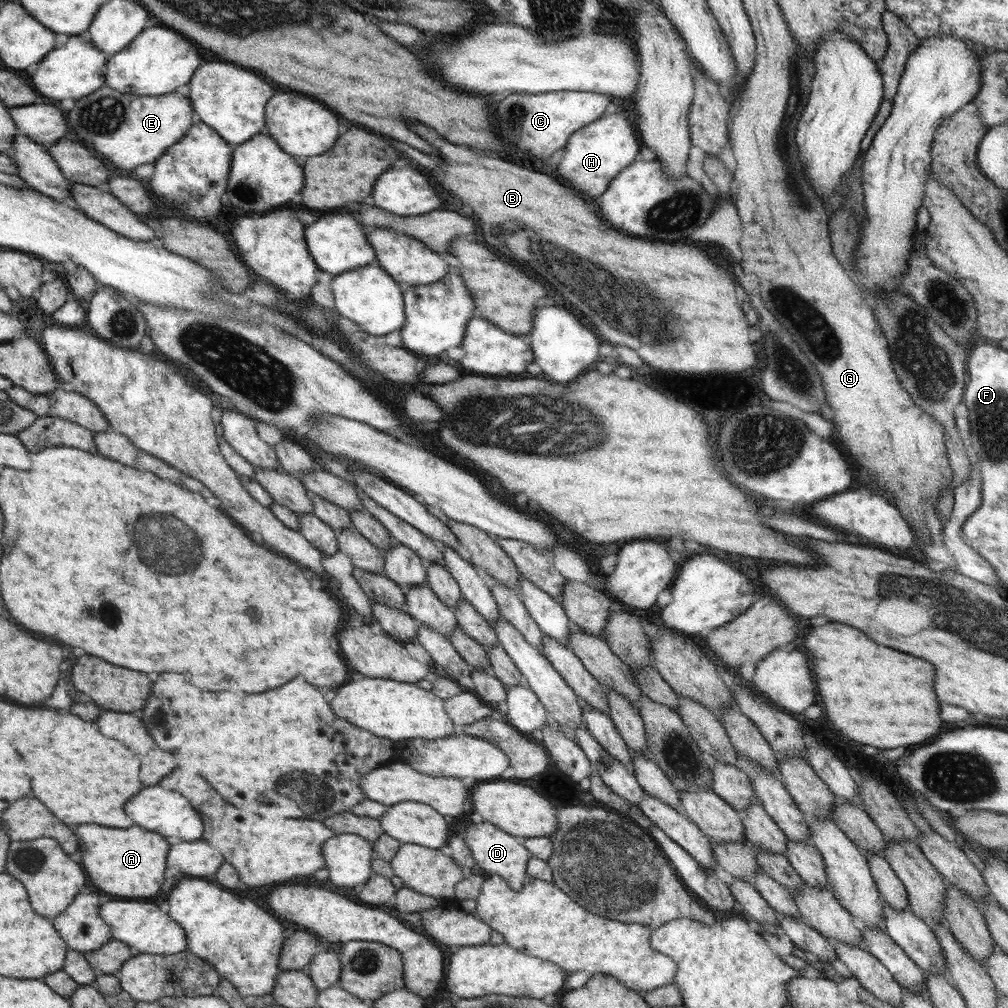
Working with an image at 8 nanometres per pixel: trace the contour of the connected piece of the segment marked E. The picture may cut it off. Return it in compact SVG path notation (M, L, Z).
M107 84L99 90L96 94L92 93L92 96L75 99L74 108L67 112L67 123L72 127L72 138L120 170L132 170L141 164L155 163L196 122L191 100L177 92L164 96L136 96L116 92Z

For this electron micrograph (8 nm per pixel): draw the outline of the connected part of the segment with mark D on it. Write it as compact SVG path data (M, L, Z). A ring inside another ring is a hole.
M482 821L466 826L464 845L470 849L472 858L475 860L477 870L485 875L498 875L508 883L512 890L519 891L529 876L526 874L526 865L531 854L524 847L526 839L512 836L498 828L495 824Z

